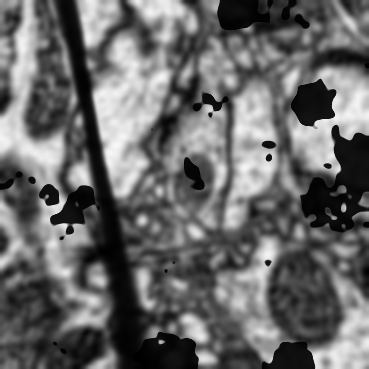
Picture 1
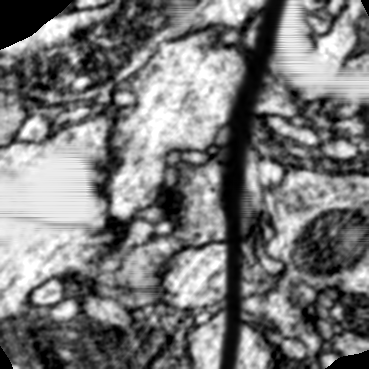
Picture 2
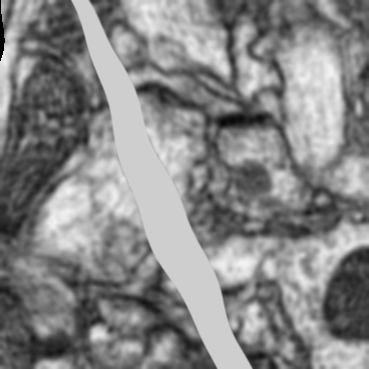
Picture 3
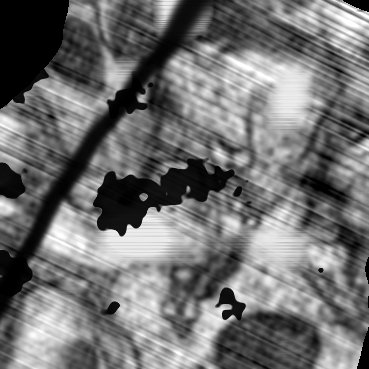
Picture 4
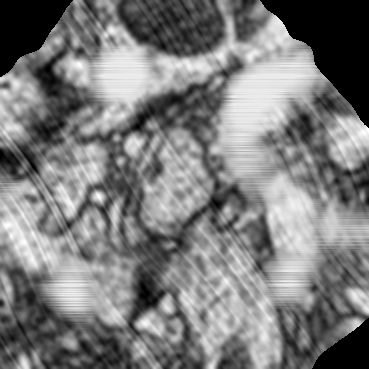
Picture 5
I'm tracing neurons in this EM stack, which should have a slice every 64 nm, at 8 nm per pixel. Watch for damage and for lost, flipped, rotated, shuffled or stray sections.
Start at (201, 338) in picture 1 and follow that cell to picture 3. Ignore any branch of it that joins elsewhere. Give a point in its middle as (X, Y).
(285, 345)

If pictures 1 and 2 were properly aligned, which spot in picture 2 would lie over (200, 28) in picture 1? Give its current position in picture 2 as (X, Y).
(108, 273)

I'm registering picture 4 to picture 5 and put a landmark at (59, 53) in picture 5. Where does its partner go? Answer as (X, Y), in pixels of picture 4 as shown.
(349, 269)

